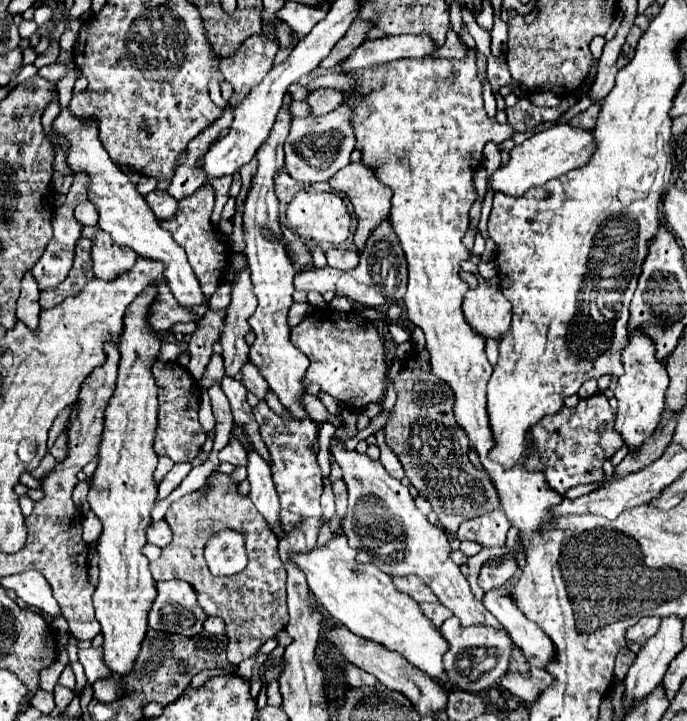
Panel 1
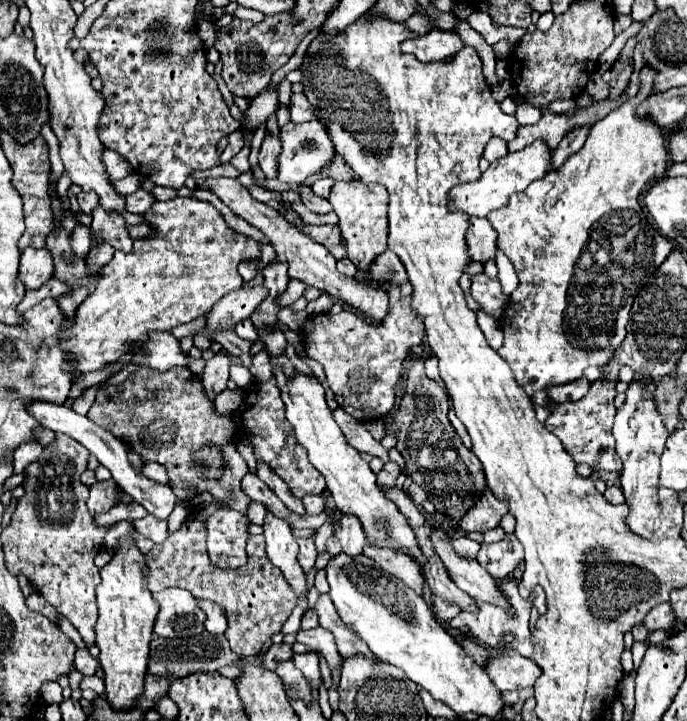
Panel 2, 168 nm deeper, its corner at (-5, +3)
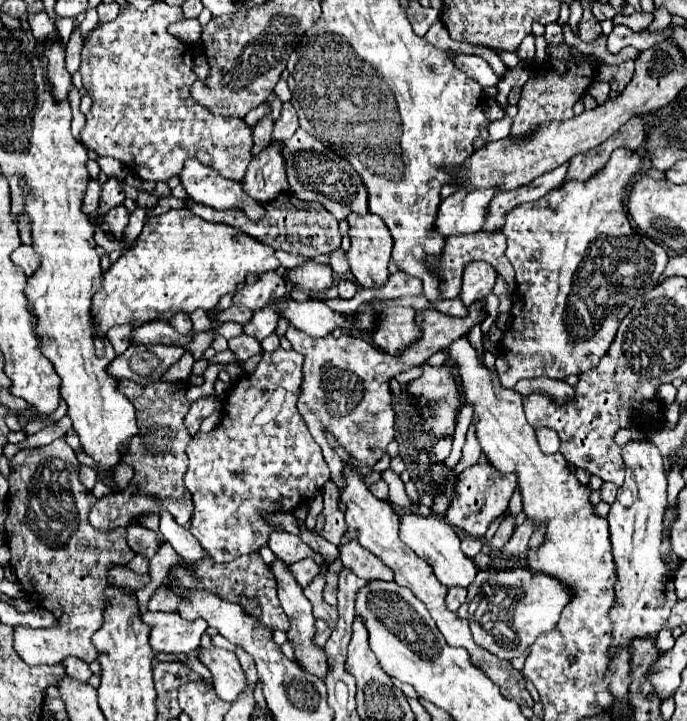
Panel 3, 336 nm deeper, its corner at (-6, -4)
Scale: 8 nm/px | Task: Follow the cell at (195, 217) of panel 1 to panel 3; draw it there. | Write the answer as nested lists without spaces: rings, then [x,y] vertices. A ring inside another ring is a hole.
[[[187,207],[171,209],[155,219],[149,219],[135,239],[135,245],[129,247],[105,273],[103,273],[103,289],[93,295],[91,315],[93,323],[99,333],[107,335],[111,327],[131,325],[139,329],[151,321],[171,321],[179,311],[193,313],[195,309],[213,309],[219,305],[221,297],[227,293],[235,293],[237,285],[245,281],[249,273],[263,273],[275,271],[279,261],[275,261],[273,247],[259,243],[257,239],[249,237],[247,233],[223,225],[223,223],[209,223],[197,215],[193,215]]]

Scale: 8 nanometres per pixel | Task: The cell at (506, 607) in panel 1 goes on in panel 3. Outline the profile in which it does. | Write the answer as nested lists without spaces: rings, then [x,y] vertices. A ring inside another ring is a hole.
[[[415,513],[403,515],[401,517],[401,539],[405,545],[409,545],[421,559],[425,559],[427,563],[431,563],[431,567],[435,569],[435,575],[439,577],[439,581],[445,587],[463,587],[467,589],[477,575],[477,567],[475,563],[465,557],[459,549],[459,537],[455,533],[455,529],[445,523],[441,517],[421,517]]]

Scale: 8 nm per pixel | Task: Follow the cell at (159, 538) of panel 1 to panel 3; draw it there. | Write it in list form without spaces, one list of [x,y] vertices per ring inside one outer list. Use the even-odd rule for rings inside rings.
[[[129,525],[127,527],[127,543],[135,553],[145,555],[147,559],[151,559],[159,551],[157,533],[147,529],[147,527],[141,527],[141,525]]]

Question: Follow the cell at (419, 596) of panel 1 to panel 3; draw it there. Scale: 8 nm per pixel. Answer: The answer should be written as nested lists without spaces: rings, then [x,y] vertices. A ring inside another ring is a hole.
[[[355,541],[339,545],[339,559],[345,567],[351,567],[363,579],[395,581],[395,573],[379,557],[363,551],[363,547],[359,547],[359,543]]]

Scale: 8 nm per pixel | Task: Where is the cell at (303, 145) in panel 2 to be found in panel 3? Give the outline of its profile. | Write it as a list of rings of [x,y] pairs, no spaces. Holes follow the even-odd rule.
[[[273,139],[259,157],[251,159],[247,175],[243,177],[243,189],[247,195],[261,199],[261,203],[269,203],[283,191],[289,191],[283,149],[285,145]]]

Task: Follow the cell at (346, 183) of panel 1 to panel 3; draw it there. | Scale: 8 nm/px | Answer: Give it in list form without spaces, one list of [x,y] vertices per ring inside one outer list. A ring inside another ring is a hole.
[[[349,213],[347,221],[349,221],[349,239],[351,239],[347,261],[351,265],[353,277],[363,287],[381,287],[383,283],[387,283],[387,277],[389,277],[387,263],[391,259],[391,249],[393,249],[391,233],[387,231],[387,227],[383,227],[383,219],[373,213],[365,213],[365,215]]]

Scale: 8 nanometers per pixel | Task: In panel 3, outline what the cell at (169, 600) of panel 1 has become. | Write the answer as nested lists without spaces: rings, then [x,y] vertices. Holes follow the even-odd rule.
[[[147,611],[143,621],[151,625],[151,647],[161,653],[191,653],[199,647],[201,635],[207,629],[203,619],[187,621],[175,611]]]

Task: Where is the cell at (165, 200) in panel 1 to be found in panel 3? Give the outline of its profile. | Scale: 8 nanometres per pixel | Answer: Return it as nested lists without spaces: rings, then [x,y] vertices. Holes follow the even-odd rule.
[[[119,205],[119,207],[115,207],[115,209],[111,209],[109,213],[107,213],[107,219],[105,219],[105,223],[101,225],[101,229],[103,231],[113,231],[115,233],[115,237],[119,239],[121,237],[121,233],[125,231],[125,227],[127,227],[127,223],[129,223],[129,209],[125,207],[125,205]]]

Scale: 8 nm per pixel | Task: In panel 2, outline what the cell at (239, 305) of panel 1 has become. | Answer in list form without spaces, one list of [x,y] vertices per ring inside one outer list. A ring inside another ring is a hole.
[[[226,350],[218,352],[212,360],[206,362],[206,368],[204,368],[200,380],[202,380],[204,392],[206,392],[206,396],[210,396],[210,400],[214,400],[222,390],[226,390],[228,368],[230,368],[230,358],[228,358]]]

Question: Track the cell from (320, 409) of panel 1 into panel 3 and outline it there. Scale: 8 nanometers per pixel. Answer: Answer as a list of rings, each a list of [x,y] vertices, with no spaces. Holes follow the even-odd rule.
[[[385,469],[381,475],[383,475],[383,479],[389,485],[389,501],[391,501],[391,505],[393,507],[409,507],[411,501],[409,501],[407,493],[405,493],[401,477],[397,473],[393,473],[391,469]]]

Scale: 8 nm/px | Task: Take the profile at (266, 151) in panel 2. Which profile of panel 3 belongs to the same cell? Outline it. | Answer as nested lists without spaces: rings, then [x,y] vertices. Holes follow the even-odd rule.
[[[271,117],[261,119],[253,127],[253,155],[259,155],[259,151],[263,151],[271,143],[271,133],[273,133],[273,121],[271,121]]]

